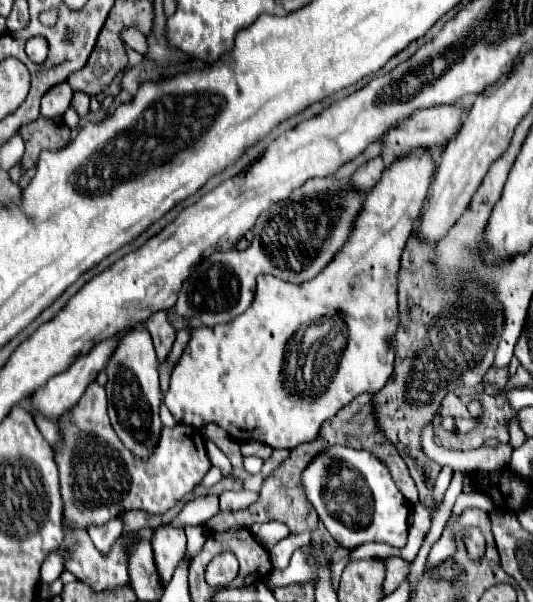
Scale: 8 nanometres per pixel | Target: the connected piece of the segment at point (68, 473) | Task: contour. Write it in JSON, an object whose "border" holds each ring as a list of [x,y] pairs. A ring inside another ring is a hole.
{"border":[[[91,382],[87,386],[87,392],[83,394],[83,398],[67,414],[63,414],[63,418],[57,420],[57,424],[61,428],[61,442],[57,442],[53,446],[53,454],[55,454],[55,462],[57,462],[59,478],[61,478],[61,498],[63,498],[63,510],[65,510],[65,540],[63,540],[63,546],[59,546],[59,550],[51,552],[41,566],[41,580],[47,584],[57,580],[59,574],[65,570],[65,558],[71,552],[71,548],[75,546],[73,530],[87,530],[87,526],[91,522],[95,522],[95,526],[99,526],[127,510],[145,510],[149,514],[165,514],[185,494],[189,494],[211,468],[201,432],[187,424],[177,424],[175,428],[163,428],[159,446],[155,448],[153,456],[149,460],[137,460],[123,446],[123,442],[117,438],[115,430],[111,428],[111,422],[107,416],[105,388],[99,386],[97,382]]]}

